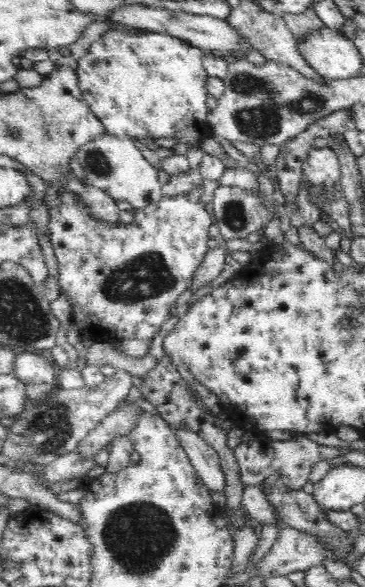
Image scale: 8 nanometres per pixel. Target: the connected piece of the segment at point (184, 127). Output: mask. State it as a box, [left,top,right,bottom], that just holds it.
[78,29,209,144]

